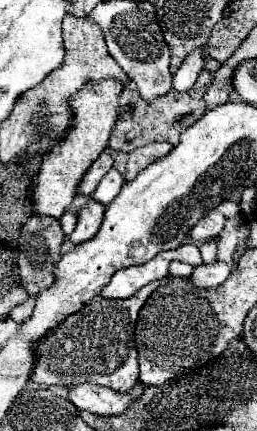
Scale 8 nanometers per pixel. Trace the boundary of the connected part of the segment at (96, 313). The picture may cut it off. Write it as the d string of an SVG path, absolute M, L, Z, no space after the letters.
M169 276L149 282L137 294L125 300L105 300L93 298L93 304L85 304L79 312L71 314L61 322L61 326L47 332L47 336L35 348L35 370L31 374L31 382L37 384L63 384L63 386L79 386L83 380L91 380L101 386L109 386L117 392L129 390L133 382L139 378L139 362L133 340L135 322L145 300L159 288L169 284Z

